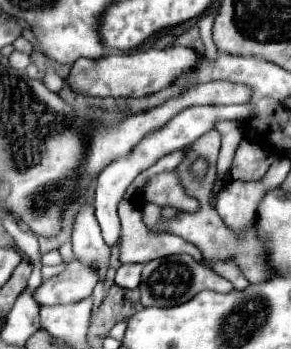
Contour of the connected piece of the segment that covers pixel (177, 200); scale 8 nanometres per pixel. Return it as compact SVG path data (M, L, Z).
M169 170L153 176L141 190L141 198L157 206L165 206L165 202L173 202L173 206L185 212L196 212L200 208L199 201L185 192L177 170Z

